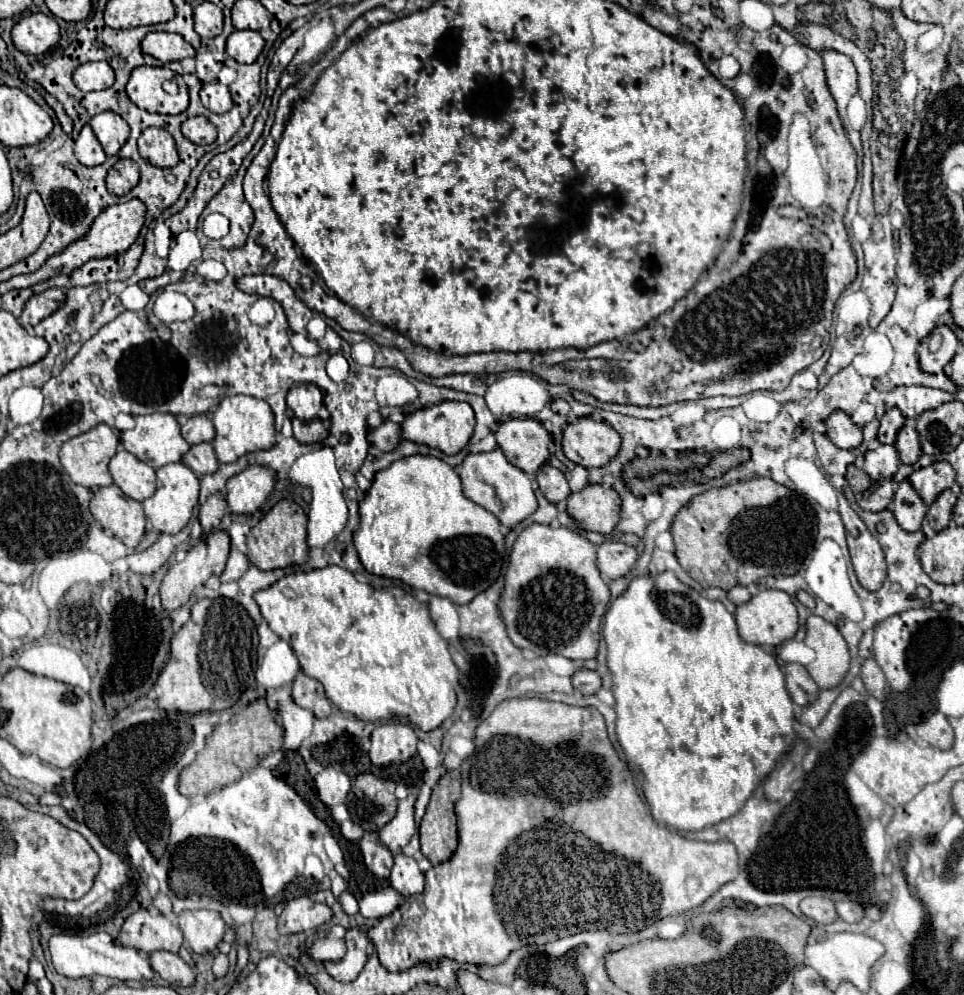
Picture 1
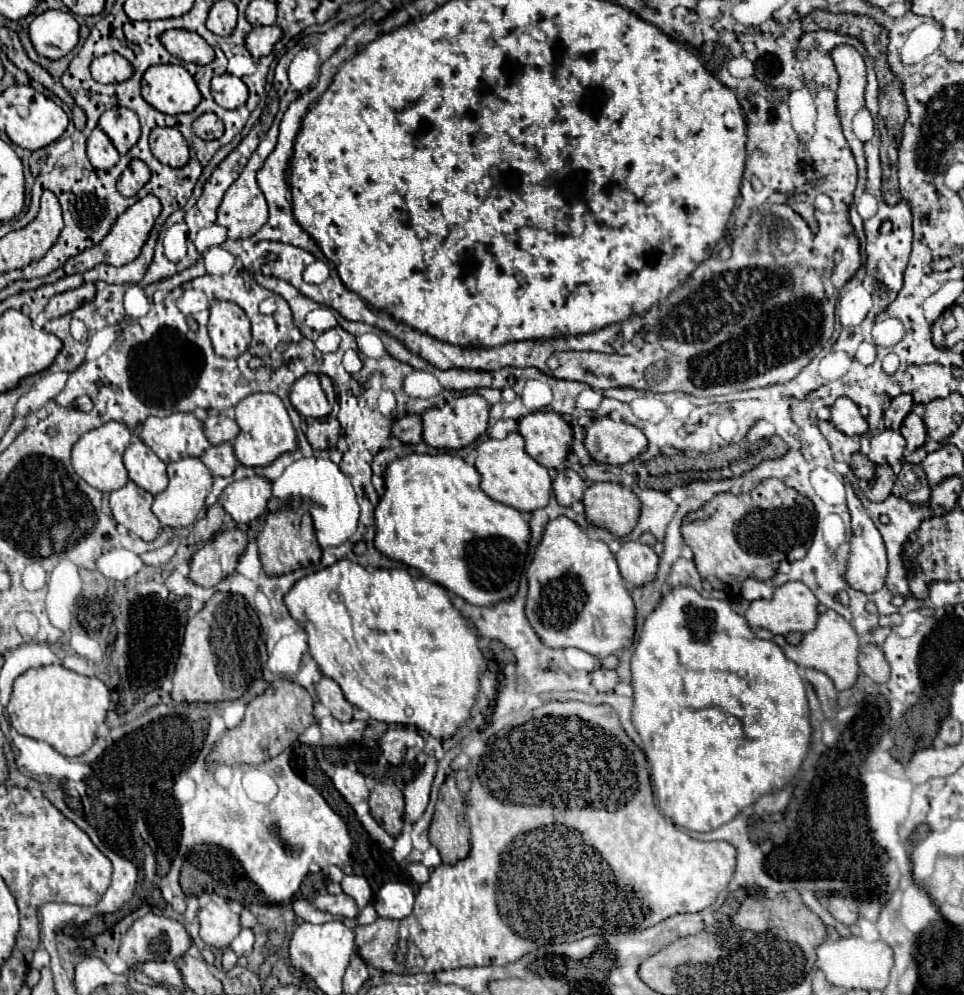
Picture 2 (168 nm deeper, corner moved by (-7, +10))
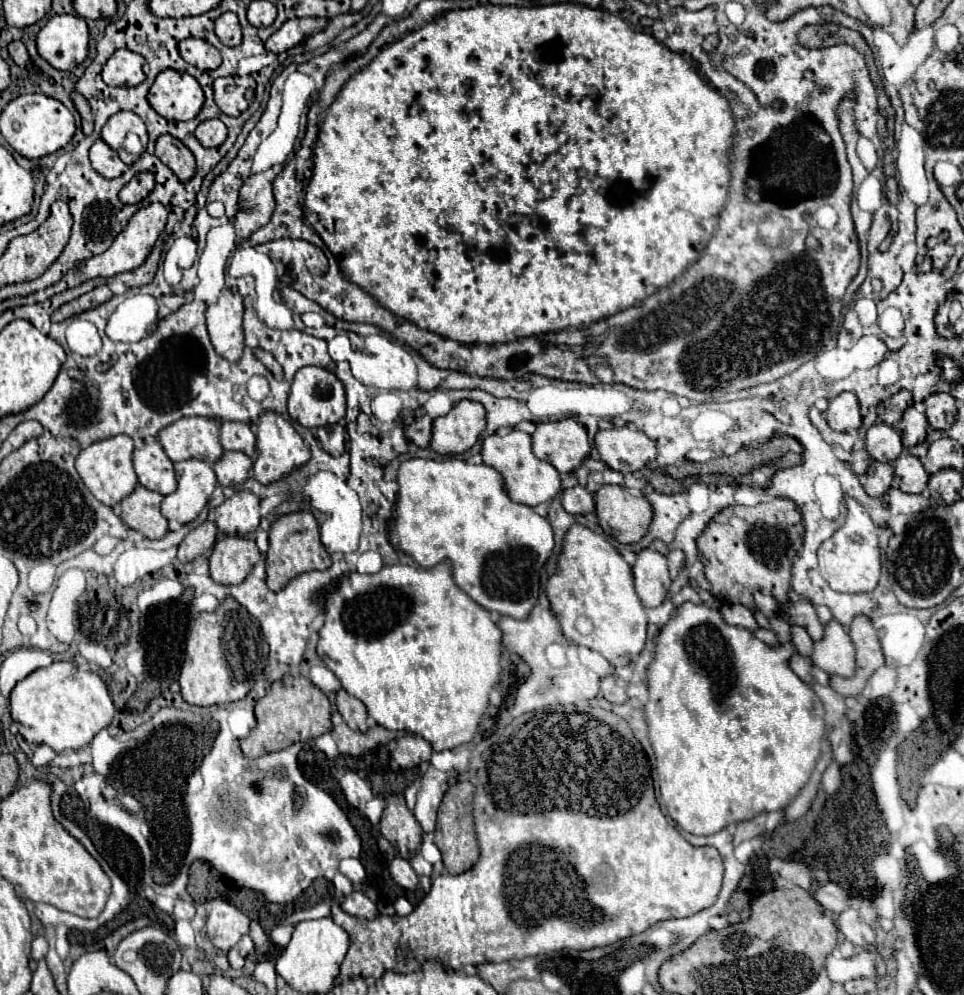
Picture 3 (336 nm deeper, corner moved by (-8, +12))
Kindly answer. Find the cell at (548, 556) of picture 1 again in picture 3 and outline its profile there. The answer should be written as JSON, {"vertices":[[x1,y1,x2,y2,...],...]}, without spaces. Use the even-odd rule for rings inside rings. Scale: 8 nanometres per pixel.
{"vertices":[[573,524,567,530,555,574,547,578,545,594,569,642,603,654,613,666,629,664,641,654,647,636,647,614,635,592,631,568,611,542,587,526]]}

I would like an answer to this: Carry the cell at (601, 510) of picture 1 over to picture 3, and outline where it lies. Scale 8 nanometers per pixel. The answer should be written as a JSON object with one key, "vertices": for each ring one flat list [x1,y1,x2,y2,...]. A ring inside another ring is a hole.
{"vertices":[[601,486,595,492,595,514,607,536,633,544,645,536,653,508,647,498,633,496,623,486]]}

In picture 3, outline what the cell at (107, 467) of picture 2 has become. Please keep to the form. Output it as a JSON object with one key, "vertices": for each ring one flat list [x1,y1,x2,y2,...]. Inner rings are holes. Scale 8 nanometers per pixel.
{"vertices":[[117,434,111,438,103,438,93,442,91,446,87,446,85,450,79,452,77,460,75,460,75,468,81,476,81,480,85,482,85,486,91,490,91,494,107,504,107,506,115,506,123,496,131,494,137,486,137,476,131,464,131,454,133,454,133,440,127,434]]}

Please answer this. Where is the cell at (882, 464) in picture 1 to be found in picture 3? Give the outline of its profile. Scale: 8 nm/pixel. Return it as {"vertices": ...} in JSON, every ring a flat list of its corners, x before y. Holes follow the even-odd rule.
{"vertices":[[875,424,867,430,865,448,877,462,893,462,903,452,899,432,887,424]]}

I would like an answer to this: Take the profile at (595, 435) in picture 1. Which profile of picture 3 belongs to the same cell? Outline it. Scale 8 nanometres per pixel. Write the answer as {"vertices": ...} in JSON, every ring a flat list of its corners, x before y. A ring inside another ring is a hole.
{"vertices":[[633,424,623,428,599,430,595,436,595,448,599,450,601,460,623,474,641,470,645,464,655,460,655,442,645,436,645,432,635,430]]}

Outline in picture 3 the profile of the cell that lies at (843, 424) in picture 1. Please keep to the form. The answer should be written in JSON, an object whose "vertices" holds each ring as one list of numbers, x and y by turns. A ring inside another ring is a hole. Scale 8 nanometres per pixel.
{"vertices":[[843,392,829,400,829,408,825,412,827,422,837,432,855,432,861,426,859,402,853,392]]}

